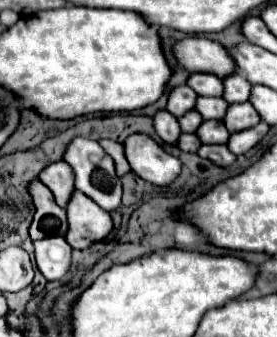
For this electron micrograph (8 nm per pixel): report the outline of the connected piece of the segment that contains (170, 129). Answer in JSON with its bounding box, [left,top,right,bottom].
[153,111,181,145]

